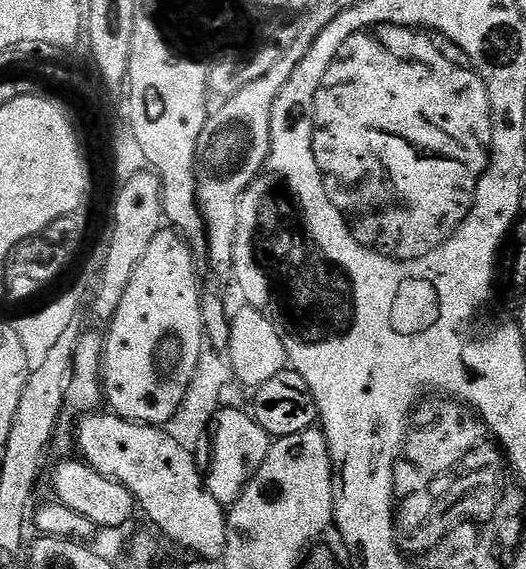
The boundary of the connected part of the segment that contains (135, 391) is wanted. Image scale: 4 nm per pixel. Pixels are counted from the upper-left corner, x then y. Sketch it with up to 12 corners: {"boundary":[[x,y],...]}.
{"boundary":[[149,243],[103,347],[110,412],[165,427],[205,346],[191,247]]}

